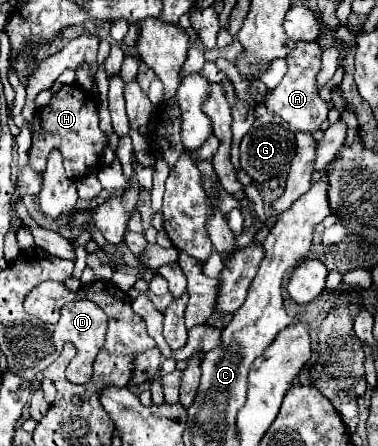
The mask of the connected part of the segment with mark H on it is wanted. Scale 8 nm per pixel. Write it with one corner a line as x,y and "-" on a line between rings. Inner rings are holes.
64,85
56,96
52,96
50,104
36,110
34,128
32,128
32,148
30,148
30,164
44,172
46,160
52,148
58,148
64,158
66,176
76,180
84,176
88,170
98,168
102,150
106,146
106,136
98,128
98,106
90,102
90,94
78,85

